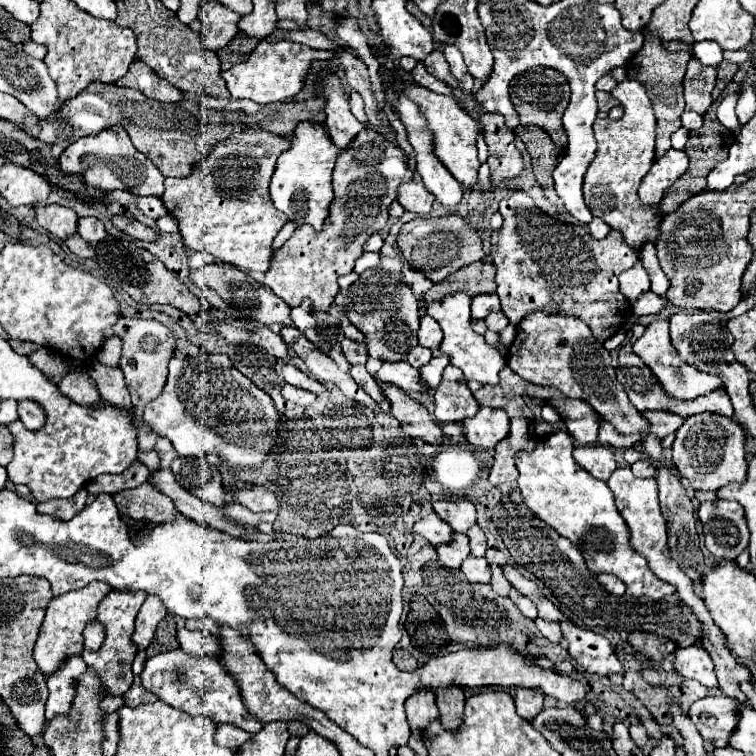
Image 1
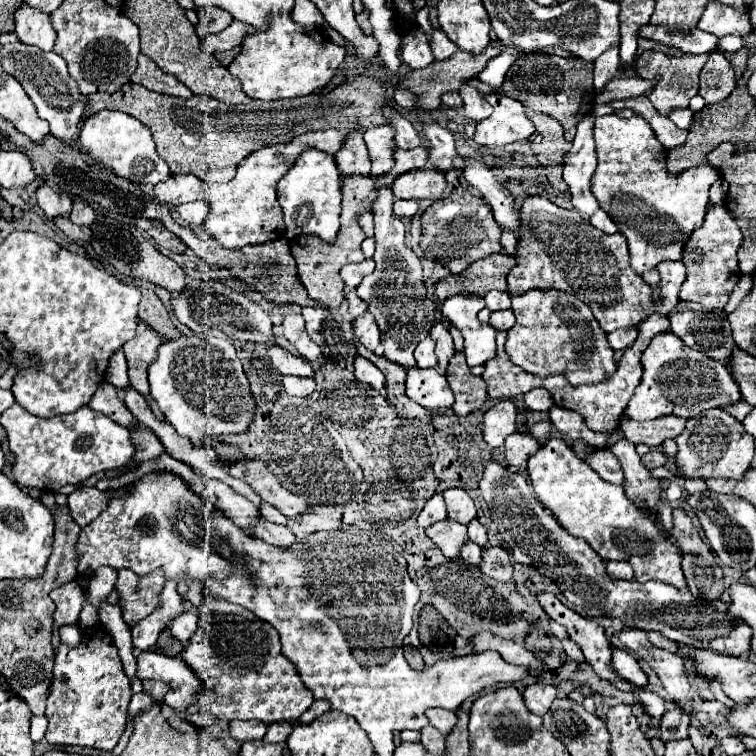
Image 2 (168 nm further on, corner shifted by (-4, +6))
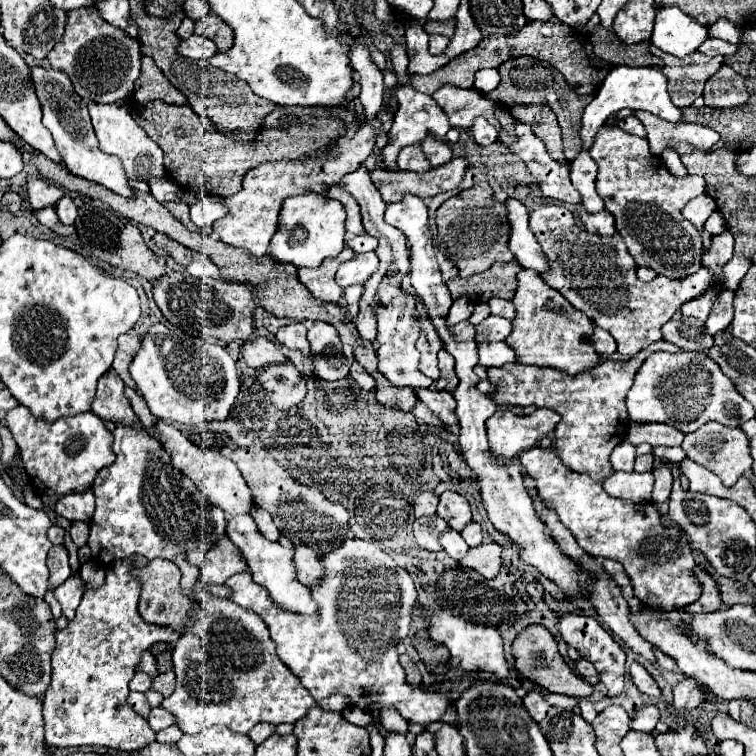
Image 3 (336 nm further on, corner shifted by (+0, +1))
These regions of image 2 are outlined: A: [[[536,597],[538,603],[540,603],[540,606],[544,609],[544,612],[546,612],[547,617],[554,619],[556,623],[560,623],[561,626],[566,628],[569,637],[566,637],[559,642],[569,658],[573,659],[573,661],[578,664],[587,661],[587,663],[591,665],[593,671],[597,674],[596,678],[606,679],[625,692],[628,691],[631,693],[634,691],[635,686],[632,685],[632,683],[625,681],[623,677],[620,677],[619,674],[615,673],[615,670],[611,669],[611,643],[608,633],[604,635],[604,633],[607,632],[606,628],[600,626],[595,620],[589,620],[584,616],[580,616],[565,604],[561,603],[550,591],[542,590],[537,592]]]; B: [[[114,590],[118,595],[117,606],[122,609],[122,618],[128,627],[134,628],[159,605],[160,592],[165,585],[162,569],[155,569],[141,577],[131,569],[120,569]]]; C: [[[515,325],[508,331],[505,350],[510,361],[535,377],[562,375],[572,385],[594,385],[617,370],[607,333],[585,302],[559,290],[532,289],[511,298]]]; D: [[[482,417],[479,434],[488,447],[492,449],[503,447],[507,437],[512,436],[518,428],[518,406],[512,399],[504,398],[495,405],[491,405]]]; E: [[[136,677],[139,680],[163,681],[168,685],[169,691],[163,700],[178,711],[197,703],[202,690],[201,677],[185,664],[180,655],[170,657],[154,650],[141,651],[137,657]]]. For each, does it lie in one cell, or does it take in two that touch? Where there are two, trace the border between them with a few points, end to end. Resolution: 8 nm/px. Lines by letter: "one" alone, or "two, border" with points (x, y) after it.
A: two, border (568, 637), (578, 645), (585, 660)
B: one
C: one
D: one
E: one

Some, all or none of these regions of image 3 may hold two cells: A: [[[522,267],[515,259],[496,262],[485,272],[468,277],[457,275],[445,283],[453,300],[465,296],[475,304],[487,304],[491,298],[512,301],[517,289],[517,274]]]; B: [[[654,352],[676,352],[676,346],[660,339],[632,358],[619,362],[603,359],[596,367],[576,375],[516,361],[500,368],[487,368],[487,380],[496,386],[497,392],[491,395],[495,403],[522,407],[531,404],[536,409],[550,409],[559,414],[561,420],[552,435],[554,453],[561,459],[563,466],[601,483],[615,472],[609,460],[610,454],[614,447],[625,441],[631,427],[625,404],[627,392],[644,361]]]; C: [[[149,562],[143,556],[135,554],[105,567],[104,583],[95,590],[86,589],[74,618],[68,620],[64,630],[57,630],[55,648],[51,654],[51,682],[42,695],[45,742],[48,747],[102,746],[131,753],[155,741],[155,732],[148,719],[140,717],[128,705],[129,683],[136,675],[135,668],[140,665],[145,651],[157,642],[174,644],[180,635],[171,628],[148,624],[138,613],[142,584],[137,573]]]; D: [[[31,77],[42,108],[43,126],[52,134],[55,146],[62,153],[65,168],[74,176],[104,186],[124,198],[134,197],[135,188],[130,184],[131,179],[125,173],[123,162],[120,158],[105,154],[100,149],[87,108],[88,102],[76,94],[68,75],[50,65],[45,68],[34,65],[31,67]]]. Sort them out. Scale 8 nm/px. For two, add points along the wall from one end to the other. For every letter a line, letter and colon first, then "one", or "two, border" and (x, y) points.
A: one
B: one
C: one
D: one

